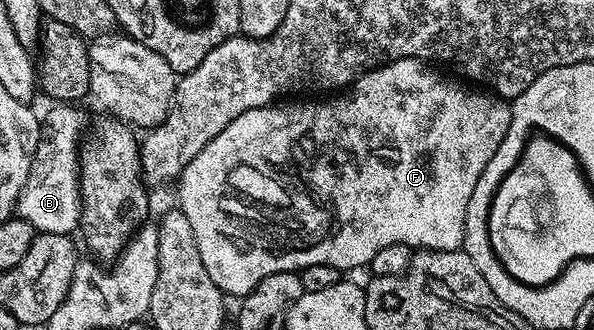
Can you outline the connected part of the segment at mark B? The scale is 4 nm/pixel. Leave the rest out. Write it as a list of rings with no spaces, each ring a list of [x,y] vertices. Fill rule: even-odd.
[[[53,104],[43,114],[41,143],[35,152],[27,184],[17,201],[16,217],[25,218],[34,231],[43,234],[72,235],[81,220],[81,175],[79,143],[87,130],[85,114],[73,104]]]

